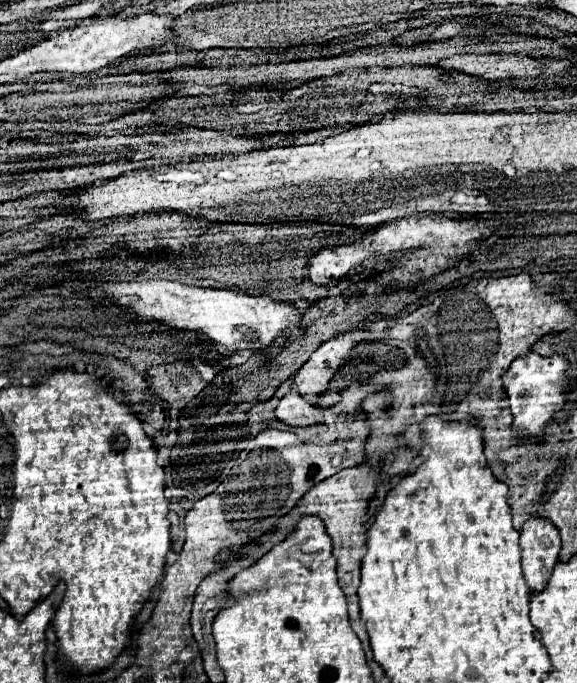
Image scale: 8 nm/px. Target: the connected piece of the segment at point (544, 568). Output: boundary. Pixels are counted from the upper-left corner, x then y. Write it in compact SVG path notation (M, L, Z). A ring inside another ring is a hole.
M528 520L520 532L522 572L532 592L542 592L558 562L560 536L546 520Z

